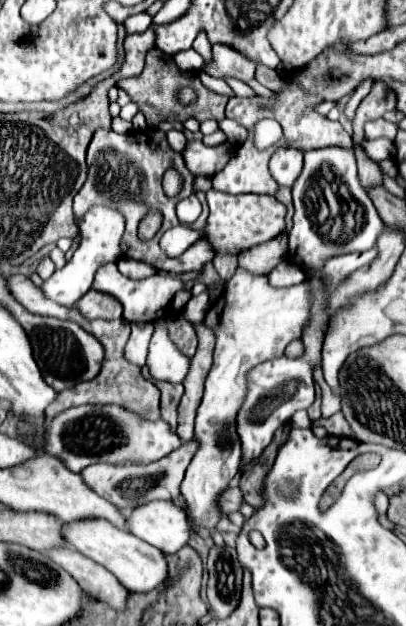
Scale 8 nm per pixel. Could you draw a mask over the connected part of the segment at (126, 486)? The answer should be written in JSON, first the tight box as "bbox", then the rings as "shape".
{"bbox":[83,441,197,513],"shape":[[[189,441],[183,443],[177,451],[169,453],[167,457],[149,463],[149,465],[105,465],[105,463],[97,463],[91,467],[85,467],[83,473],[83,483],[87,483],[87,487],[91,487],[91,491],[95,491],[97,495],[103,495],[103,499],[111,501],[115,507],[119,507],[121,513],[129,513],[131,509],[135,509],[137,505],[143,505],[147,501],[153,499],[169,499],[169,501],[179,501],[179,485],[185,477],[187,465],[191,461],[191,457],[197,451],[197,441]]]}

